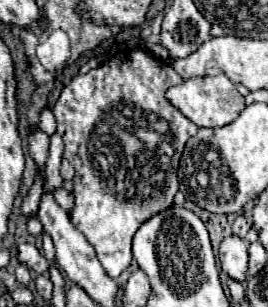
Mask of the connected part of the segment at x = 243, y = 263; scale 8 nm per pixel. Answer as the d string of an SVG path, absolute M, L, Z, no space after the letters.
M227 236L221 240L219 248L219 262L221 270L233 278L243 282L247 276L247 248L249 242L239 238L239 236Z

